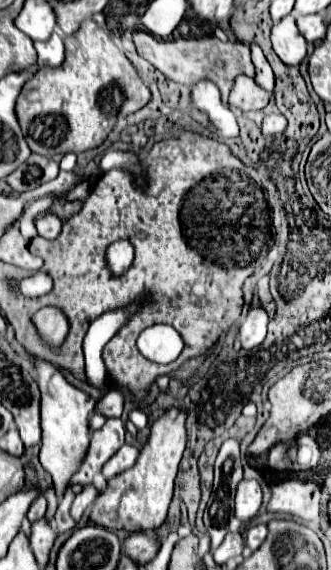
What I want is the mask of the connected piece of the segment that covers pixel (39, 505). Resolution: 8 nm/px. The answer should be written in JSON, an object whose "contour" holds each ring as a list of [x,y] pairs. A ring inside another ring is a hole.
{"contour":[[[41,497],[41,499],[37,499],[37,503],[33,503],[33,509],[29,509],[27,519],[29,519],[31,523],[37,521],[37,519],[41,519],[41,517],[45,515],[45,509],[47,509],[47,501],[45,501],[45,497]]]}

